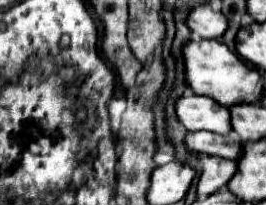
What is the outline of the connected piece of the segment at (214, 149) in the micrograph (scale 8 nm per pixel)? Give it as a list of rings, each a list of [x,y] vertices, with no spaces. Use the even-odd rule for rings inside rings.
[[[187,132],[185,144],[193,152],[231,158],[231,160],[237,160],[241,152],[241,142],[231,142],[215,132]]]

